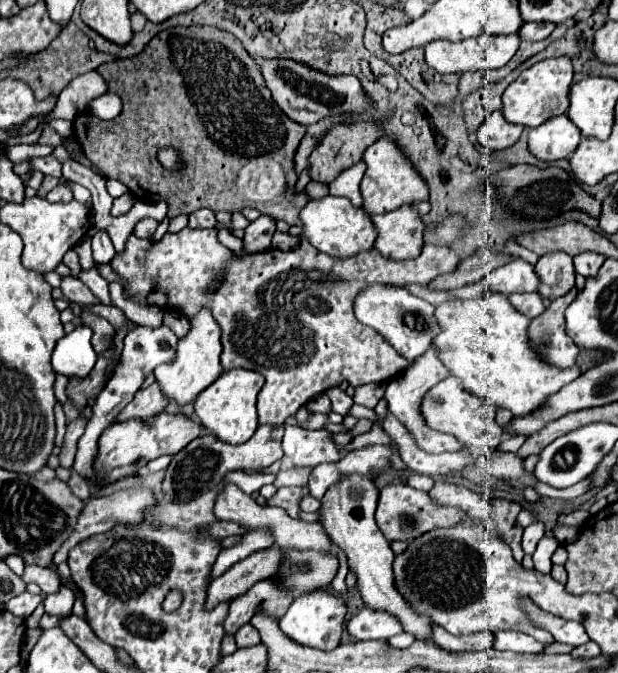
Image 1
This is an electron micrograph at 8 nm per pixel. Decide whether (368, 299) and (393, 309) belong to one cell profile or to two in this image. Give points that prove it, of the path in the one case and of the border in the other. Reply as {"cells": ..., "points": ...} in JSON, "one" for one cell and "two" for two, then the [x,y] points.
{"cells":"one","points":[[389,300]]}

